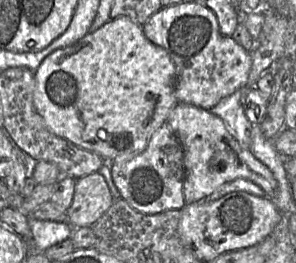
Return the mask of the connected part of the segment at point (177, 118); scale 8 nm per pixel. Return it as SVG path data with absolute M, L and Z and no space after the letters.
M177 104L170 112L166 124L178 137L184 150L185 179L183 194L186 204L202 201L220 185L237 178L249 180L272 198L277 181L271 170L258 160L249 148L244 148L230 133L224 121L210 110L191 104Z

